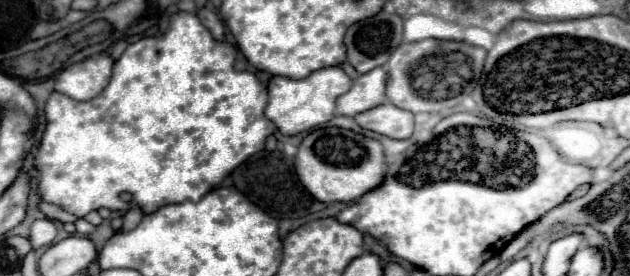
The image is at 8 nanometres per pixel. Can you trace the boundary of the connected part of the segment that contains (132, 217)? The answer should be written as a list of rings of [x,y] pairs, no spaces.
[[[134,205],[134,207],[130,207],[128,211],[126,211],[126,215],[124,215],[124,227],[122,227],[122,231],[128,231],[128,229],[134,229],[138,223],[140,223],[140,219],[142,219],[142,209],[138,207],[138,205]]]

